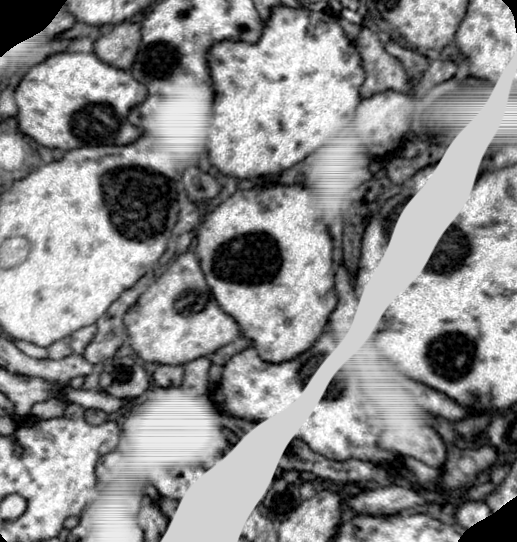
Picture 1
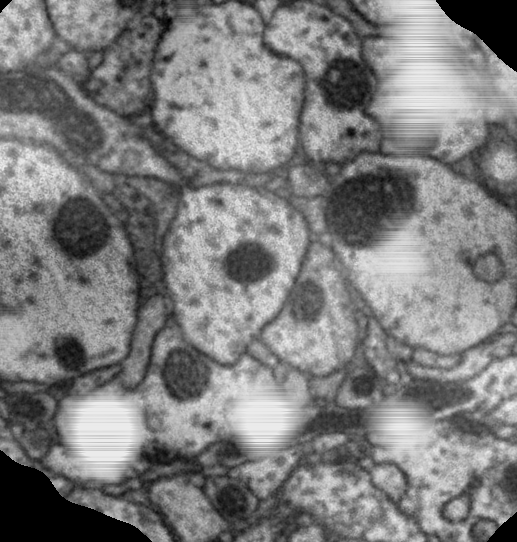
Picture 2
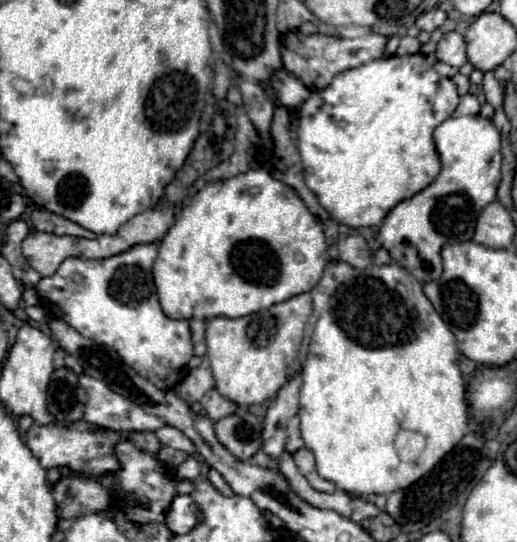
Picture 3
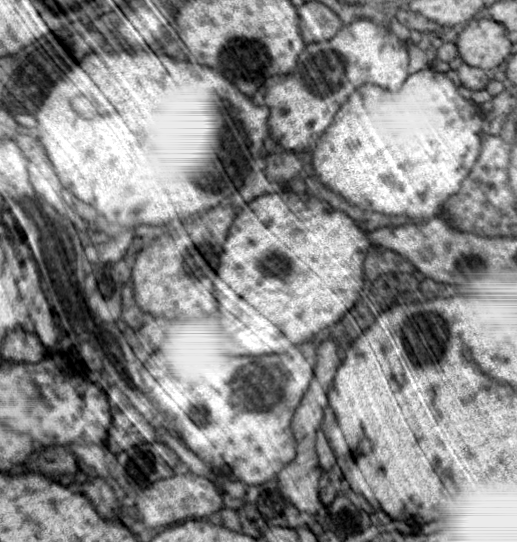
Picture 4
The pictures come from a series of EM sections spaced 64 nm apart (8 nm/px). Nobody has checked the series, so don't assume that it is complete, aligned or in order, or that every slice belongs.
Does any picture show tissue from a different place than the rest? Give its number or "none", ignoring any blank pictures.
none

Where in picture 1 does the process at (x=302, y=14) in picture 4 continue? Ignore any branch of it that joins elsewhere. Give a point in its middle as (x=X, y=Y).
(x=117, y=46)

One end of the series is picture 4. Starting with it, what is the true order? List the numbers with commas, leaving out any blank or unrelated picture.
4, 2, 3, 1

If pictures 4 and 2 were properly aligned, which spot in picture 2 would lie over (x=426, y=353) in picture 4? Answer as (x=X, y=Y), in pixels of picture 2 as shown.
(x=68, y=238)

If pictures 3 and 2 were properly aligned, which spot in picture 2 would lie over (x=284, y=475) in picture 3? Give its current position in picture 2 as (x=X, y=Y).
(x=420, y=384)

